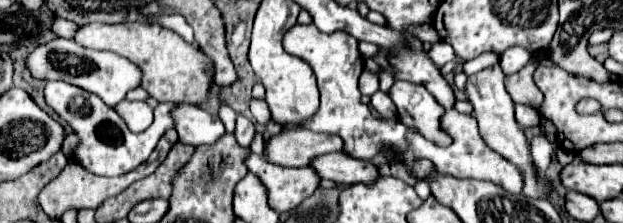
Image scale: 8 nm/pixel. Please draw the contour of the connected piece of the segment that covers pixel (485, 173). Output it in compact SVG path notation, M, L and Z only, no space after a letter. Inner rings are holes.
M456 110L444 112L440 126L446 134L450 134L454 138L454 142L446 148L440 148L438 144L426 140L424 136L420 136L420 132L416 128L408 128L408 136L410 136L410 144L408 148L402 152L402 162L406 166L414 164L414 160L430 160L434 164L436 172L454 176L454 178L476 178L476 180L488 180L494 182L498 186L502 186L504 190L518 194L522 192L522 172L518 172L518 168L514 168L504 156L498 156L498 152L486 148L486 142L482 140L480 132L478 132L478 122L474 120L472 114L460 114Z

